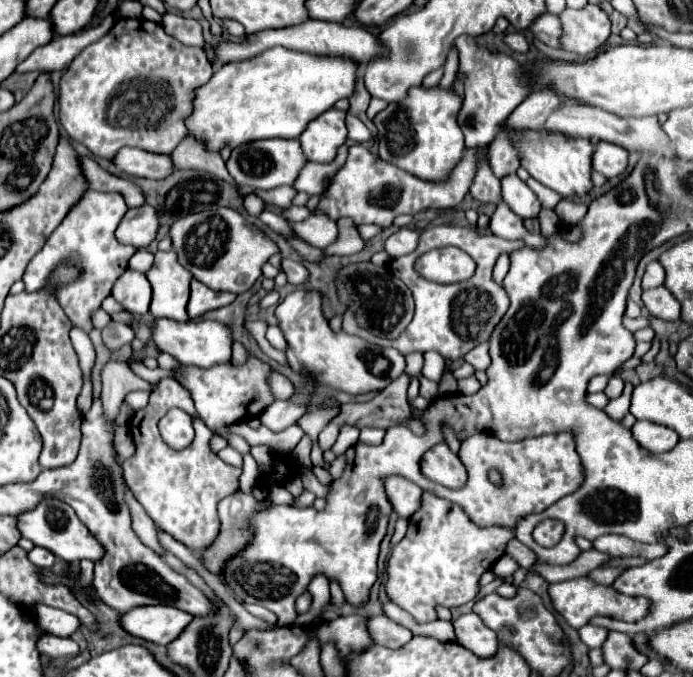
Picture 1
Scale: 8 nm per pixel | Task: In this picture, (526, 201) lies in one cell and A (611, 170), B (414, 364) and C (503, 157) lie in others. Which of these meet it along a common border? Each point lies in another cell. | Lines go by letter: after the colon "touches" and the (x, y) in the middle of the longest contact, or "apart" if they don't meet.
A: apart
B: apart
C: touches (507, 174)

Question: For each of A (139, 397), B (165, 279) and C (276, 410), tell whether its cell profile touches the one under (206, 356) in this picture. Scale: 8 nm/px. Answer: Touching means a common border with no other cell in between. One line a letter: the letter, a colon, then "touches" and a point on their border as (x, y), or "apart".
A: apart
B: touches (171, 319)
C: apart

